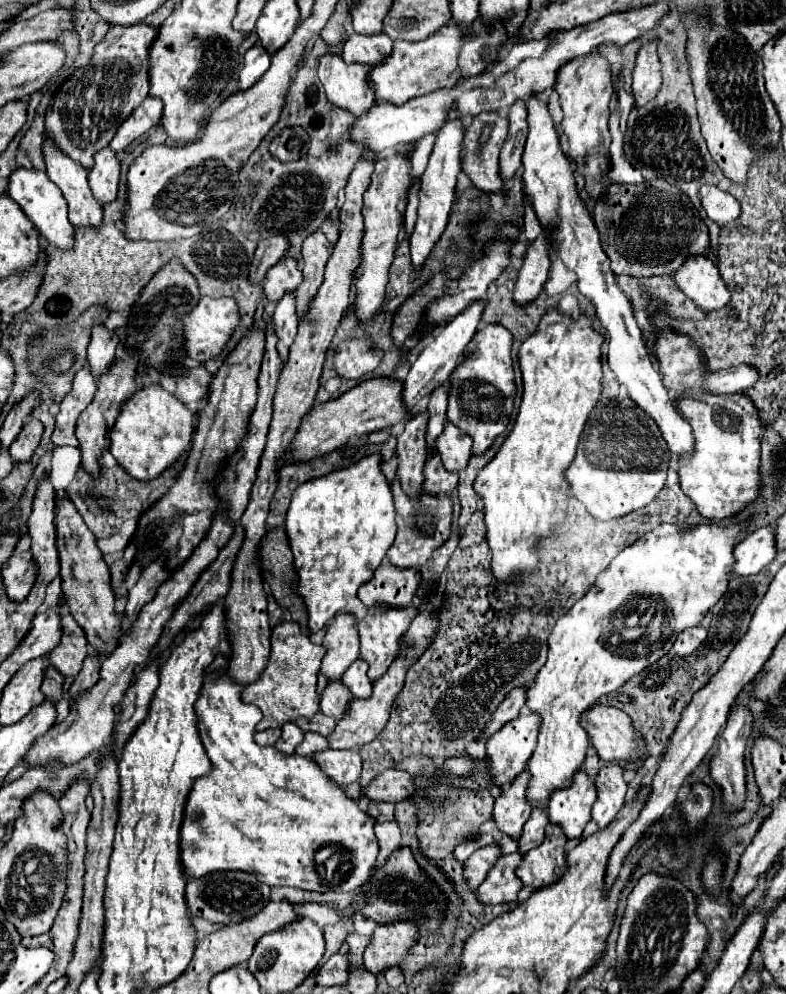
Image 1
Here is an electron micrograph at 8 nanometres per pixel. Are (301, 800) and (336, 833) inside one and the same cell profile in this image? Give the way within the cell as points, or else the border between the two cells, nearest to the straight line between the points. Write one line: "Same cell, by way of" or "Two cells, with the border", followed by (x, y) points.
Same cell, by way of (316, 823)

